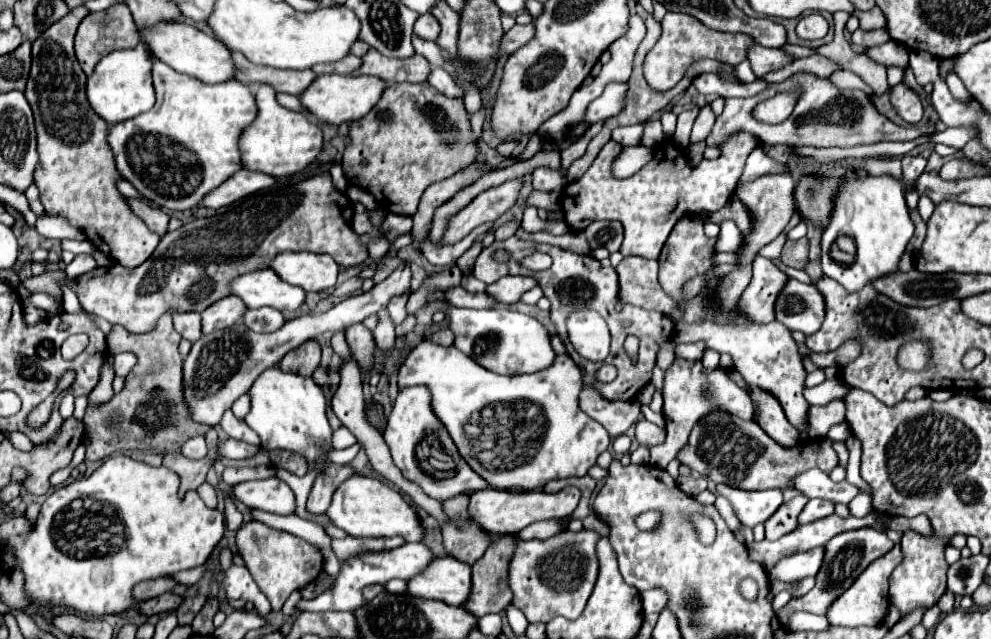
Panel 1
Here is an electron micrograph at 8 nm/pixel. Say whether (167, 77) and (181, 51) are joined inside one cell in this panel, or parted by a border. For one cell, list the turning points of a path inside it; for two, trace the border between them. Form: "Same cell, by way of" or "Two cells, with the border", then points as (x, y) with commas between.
Two cells, with the border (142, 41), (146, 41), (150, 45), (156, 58), (165, 62), (174, 70), (194, 78), (199, 78), (206, 84), (218, 85), (237, 79)

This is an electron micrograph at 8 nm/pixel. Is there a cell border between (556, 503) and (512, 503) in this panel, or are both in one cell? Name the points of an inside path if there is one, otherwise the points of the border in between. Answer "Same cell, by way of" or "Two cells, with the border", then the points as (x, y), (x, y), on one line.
Same cell, by way of (534, 501)

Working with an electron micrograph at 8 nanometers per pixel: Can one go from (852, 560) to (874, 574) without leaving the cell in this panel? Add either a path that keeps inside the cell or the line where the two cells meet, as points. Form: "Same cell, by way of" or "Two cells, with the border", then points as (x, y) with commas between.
Two cells, with the border (826, 615), (830, 604), (838, 596), (848, 591), (854, 580), (872, 562), (888, 555), (888, 552), (894, 548), (895, 543)

